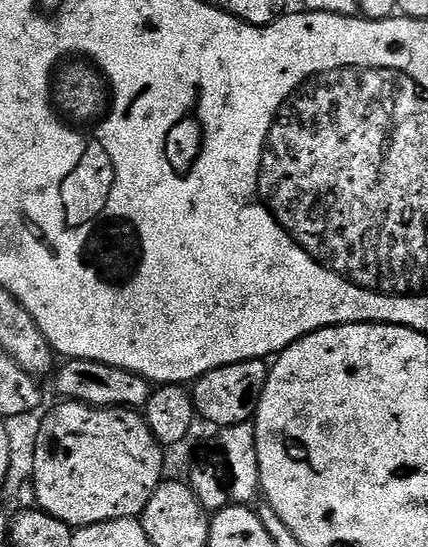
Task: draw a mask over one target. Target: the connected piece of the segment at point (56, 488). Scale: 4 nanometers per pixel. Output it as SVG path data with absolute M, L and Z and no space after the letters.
M63 400L62 405L58 405L46 417L46 422L38 429L38 442L34 445L34 493L38 496L37 508L42 512L60 519L64 524L71 527L81 527L84 525L95 525L96 523L108 523L116 519L141 518L142 512L148 507L148 499L156 491L156 487L162 484L164 474L162 468L166 465L164 446L154 438L152 431L148 427L145 416L141 412L133 409L100 409L97 405L82 405L78 401Z

